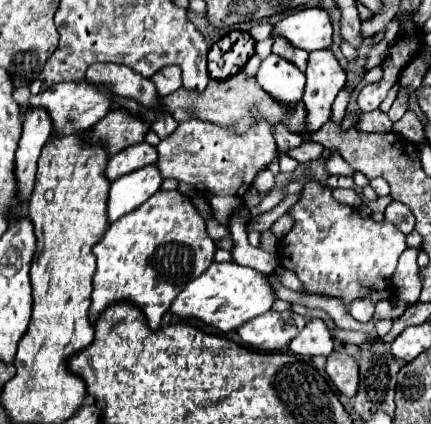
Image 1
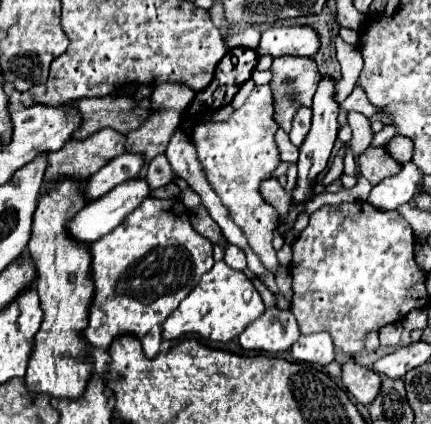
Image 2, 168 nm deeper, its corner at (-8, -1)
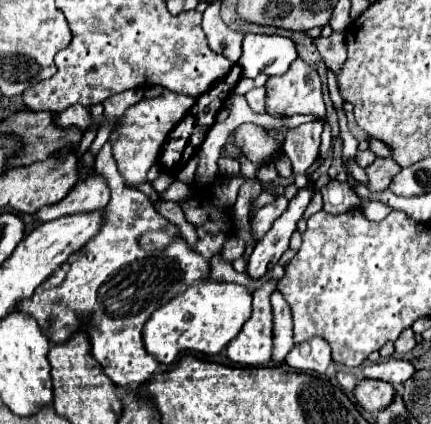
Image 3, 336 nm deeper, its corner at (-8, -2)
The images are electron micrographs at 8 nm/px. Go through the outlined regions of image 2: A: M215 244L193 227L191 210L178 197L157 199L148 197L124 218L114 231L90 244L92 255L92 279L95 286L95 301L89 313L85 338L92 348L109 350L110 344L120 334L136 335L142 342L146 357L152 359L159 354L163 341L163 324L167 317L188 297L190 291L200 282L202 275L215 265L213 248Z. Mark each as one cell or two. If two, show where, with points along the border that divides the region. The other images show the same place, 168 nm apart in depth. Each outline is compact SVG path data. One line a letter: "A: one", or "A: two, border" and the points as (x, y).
A: one

